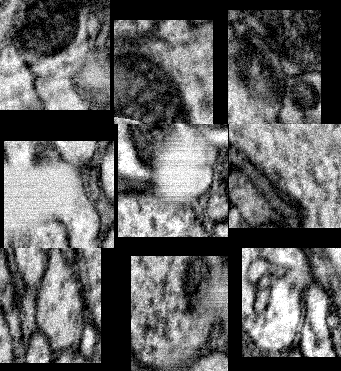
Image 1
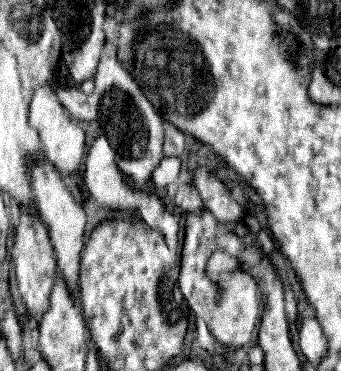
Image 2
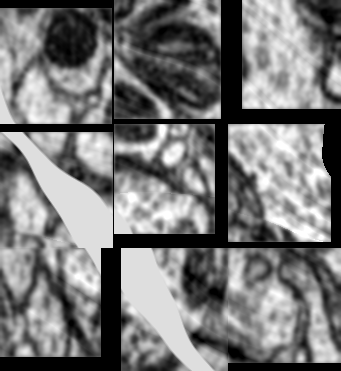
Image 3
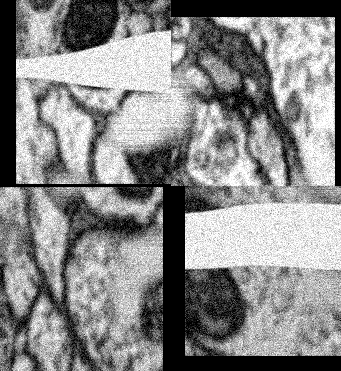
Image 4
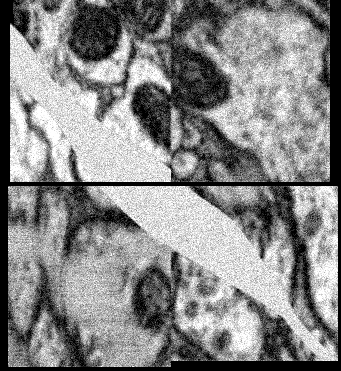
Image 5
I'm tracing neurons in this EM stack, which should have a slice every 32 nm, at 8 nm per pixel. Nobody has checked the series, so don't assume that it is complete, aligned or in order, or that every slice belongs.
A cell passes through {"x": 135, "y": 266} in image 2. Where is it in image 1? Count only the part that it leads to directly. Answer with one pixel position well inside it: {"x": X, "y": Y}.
{"x": 163, "y": 277}

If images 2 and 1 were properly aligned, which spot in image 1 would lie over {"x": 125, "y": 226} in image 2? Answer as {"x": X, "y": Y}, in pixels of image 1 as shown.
{"x": 140, "y": 200}

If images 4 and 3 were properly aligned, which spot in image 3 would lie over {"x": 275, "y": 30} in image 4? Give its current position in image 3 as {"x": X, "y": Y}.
{"x": 266, "y": 174}

